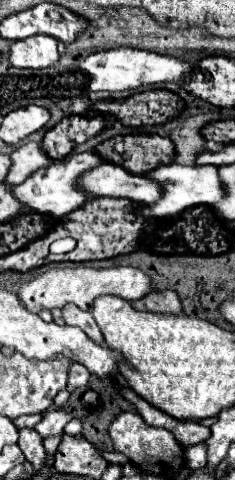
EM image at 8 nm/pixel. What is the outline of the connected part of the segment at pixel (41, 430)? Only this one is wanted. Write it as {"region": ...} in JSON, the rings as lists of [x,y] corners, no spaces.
{"region":[[[48,410],[44,412],[42,422],[38,422],[34,426],[34,430],[42,436],[42,438],[50,438],[50,436],[62,436],[62,428],[72,420],[70,414],[62,412],[62,410]]]}

